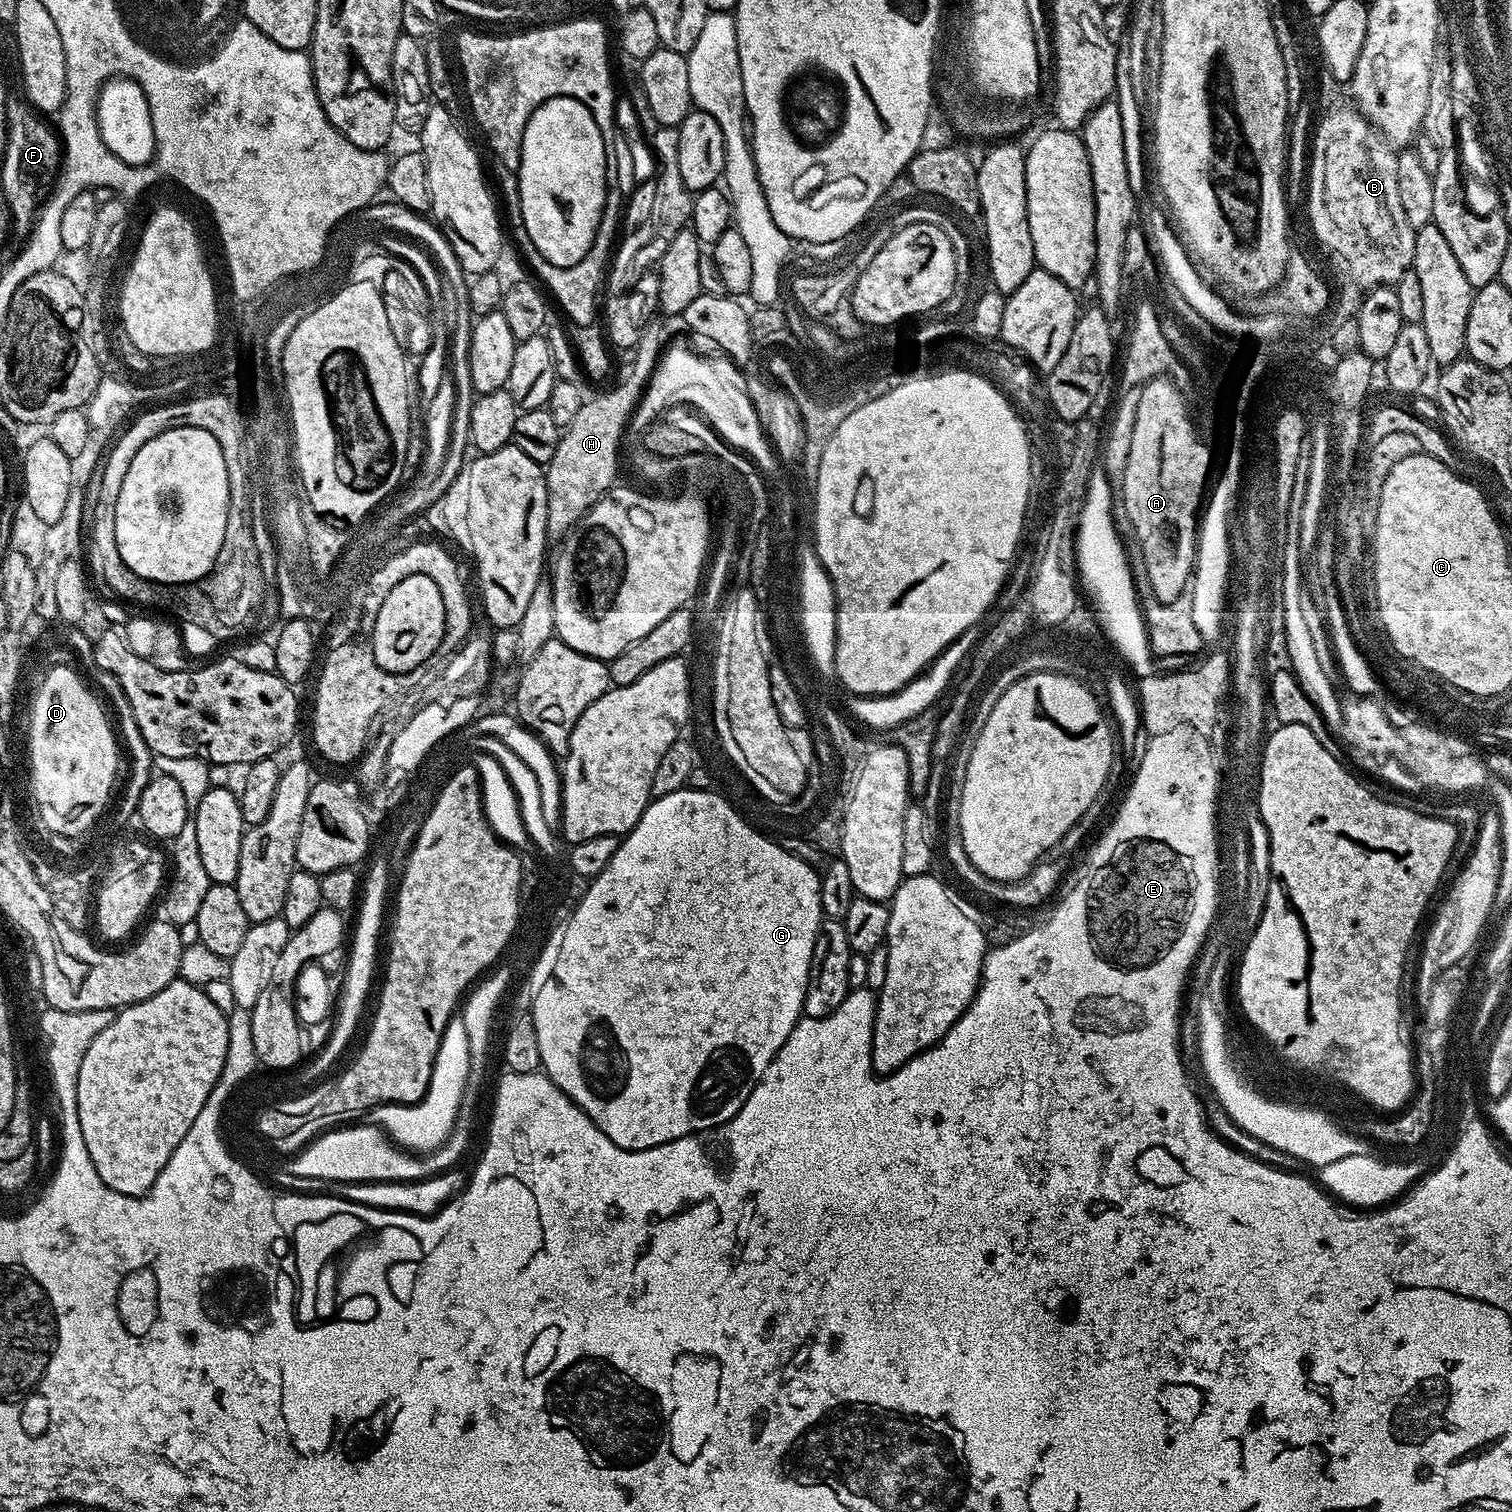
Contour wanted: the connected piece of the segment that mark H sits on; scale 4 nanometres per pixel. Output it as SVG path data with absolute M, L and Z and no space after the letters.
M661 319L644 329L634 349L635 356L627 369L628 377L617 388L601 396L585 399L582 410L563 429L554 458L546 465L546 526L549 541L563 541L593 506L617 483L616 459L620 456L620 439L626 436L629 420L649 385L662 353L669 347L673 321Z

